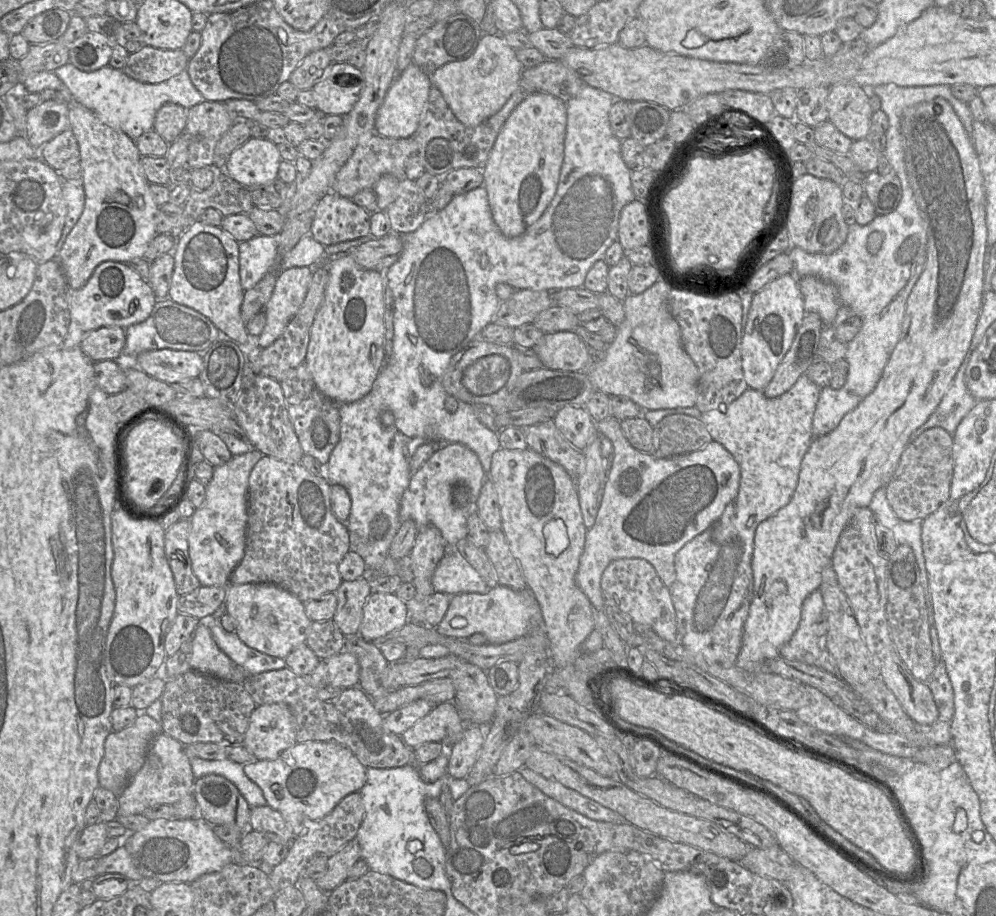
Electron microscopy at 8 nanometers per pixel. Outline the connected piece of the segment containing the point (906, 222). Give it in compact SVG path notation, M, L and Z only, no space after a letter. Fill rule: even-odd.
M890 83L865 88L869 93L879 97L880 109L889 120L889 127L885 132L886 147L883 159L890 163L901 181L900 203L893 212L877 215L869 224L859 225L855 222L850 224L845 242L831 254L809 253L796 246L792 246L788 252L797 278L816 276L830 282L837 289L842 306L849 307L862 321L858 334L847 344L844 359L848 362L849 369L844 386L840 389L833 389L830 386L821 389L812 420L814 438L827 435L836 429L843 417L856 408L876 387L900 338L907 299L925 267L926 226L904 163L901 133L904 111L921 102L944 98L951 104L968 134L972 132L975 121L969 105L955 98L951 86L948 85L903 87ZM873 232L880 232L883 235L882 246L875 254L871 254L867 249L867 239Z

